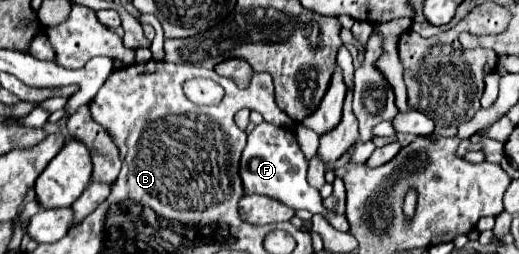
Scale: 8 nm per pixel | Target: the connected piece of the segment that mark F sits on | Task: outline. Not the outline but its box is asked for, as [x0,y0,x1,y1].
[241,123,349,233]

